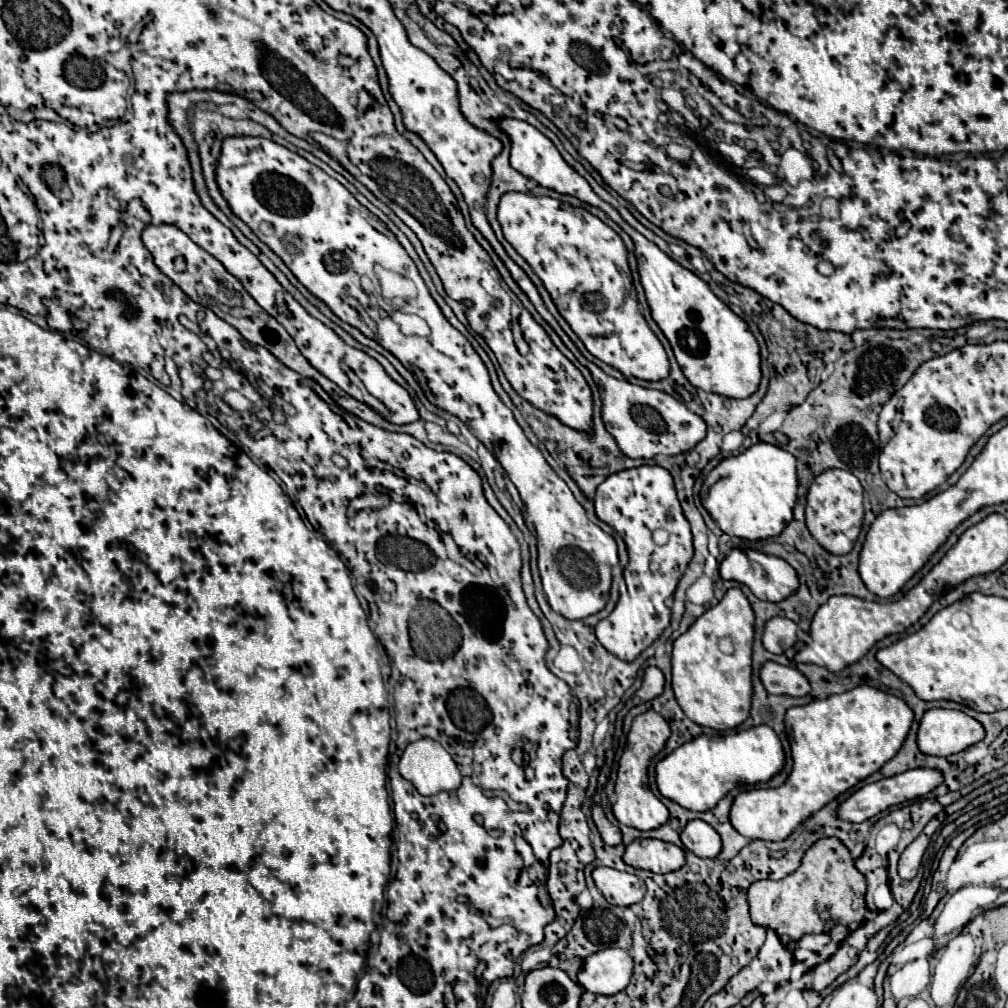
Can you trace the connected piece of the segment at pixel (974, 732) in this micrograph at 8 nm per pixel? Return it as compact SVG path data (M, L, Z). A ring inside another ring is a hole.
M928 709L918 727L918 749L924 755L948 757L984 739L982 725L962 711Z

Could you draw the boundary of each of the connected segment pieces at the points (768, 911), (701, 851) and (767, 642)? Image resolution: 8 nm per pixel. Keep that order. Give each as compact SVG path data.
M838 837L816 841L800 867L778 881L756 881L748 889L750 917L756 925L772 927L778 935L800 939L806 933L828 933L834 925L864 921L866 877L856 869L854 857Z
M700 819L688 821L688 825L680 833L680 839L684 847L698 857L716 857L722 849L720 835L706 821Z
M772 617L766 621L762 643L770 653L782 653L796 643L796 631L798 625L792 623L792 619Z

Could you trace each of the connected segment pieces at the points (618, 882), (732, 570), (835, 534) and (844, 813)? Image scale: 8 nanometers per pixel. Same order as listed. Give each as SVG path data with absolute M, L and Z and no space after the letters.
M596 867L592 871L592 879L596 887L602 891L604 899L612 905L634 905L646 893L646 885L640 877L618 869Z
M732 549L720 563L720 577L746 585L762 601L782 601L798 587L796 571L784 559L754 549Z
M826 469L814 477L806 495L806 525L812 537L826 551L832 551L834 555L846 555L854 547L864 517L862 499L864 499L864 489L858 477L852 475L850 471Z
M912 769L912 771L904 771L900 775L894 775L890 779L882 779L882 781L876 781L876 783L870 783L870 785L864 785L860 787L858 791L854 791L844 803L838 805L836 809L836 815L842 819L842 821L848 821L848 823L862 823L870 817L874 817L876 813L892 807L892 805L898 805L902 801L908 801L908 799L916 799L916 797L922 797L926 795L928 791L932 791L936 785L942 783L942 775L934 769Z

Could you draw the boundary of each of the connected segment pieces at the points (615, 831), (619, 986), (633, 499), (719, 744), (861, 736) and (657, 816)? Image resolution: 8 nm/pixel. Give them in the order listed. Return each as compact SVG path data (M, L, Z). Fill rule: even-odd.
M598 805L592 809L592 819L594 819L594 823L596 823L596 827L598 827L598 831L600 831L600 835L602 835L606 845L618 845L618 843L622 843L620 829L606 819L604 811Z
M604 949L584 959L578 983L590 993L614 995L626 989L632 977L632 957L624 949Z
M642 465L610 475L597 488L594 506L598 519L622 535L629 556L624 569L628 593L616 603L614 611L596 625L596 637L616 657L632 661L652 645L670 623L670 611L664 601L674 593L680 575L692 559L692 533L682 515L672 475L658 465ZM658 527L670 533L668 543L662 547L652 541L652 531Z
M756 725L730 735L698 735L680 745L656 765L656 785L664 797L690 811L712 809L740 783L754 785L772 779L784 765L778 735L768 725Z
M870 685L816 699L802 707L790 707L786 711L786 725L792 725L794 769L776 789L740 793L730 809L732 827L748 839L786 839L812 811L818 811L892 759L904 743L912 719L914 713L902 699Z
M652 709L634 717L634 723L628 733L628 741L624 753L620 757L618 779L616 779L616 803L612 805L614 817L628 827L636 827L640 831L656 829L668 821L668 809L658 801L658 797L648 789L648 763L650 759L666 745L670 737L670 727L664 717Z

